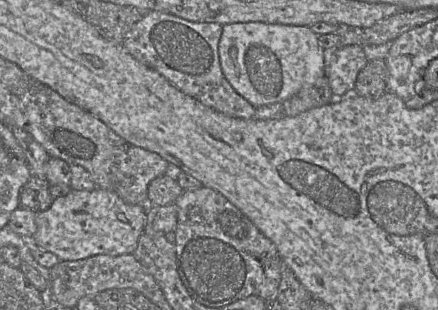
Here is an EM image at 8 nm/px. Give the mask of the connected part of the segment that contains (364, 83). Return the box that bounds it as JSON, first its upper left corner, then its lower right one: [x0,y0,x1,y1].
[353,61,388,99]

